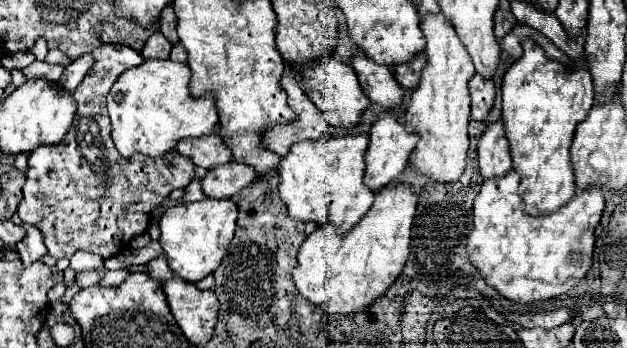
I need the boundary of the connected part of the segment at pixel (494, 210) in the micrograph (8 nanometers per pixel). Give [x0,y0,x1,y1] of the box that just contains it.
[467,171,605,305]

